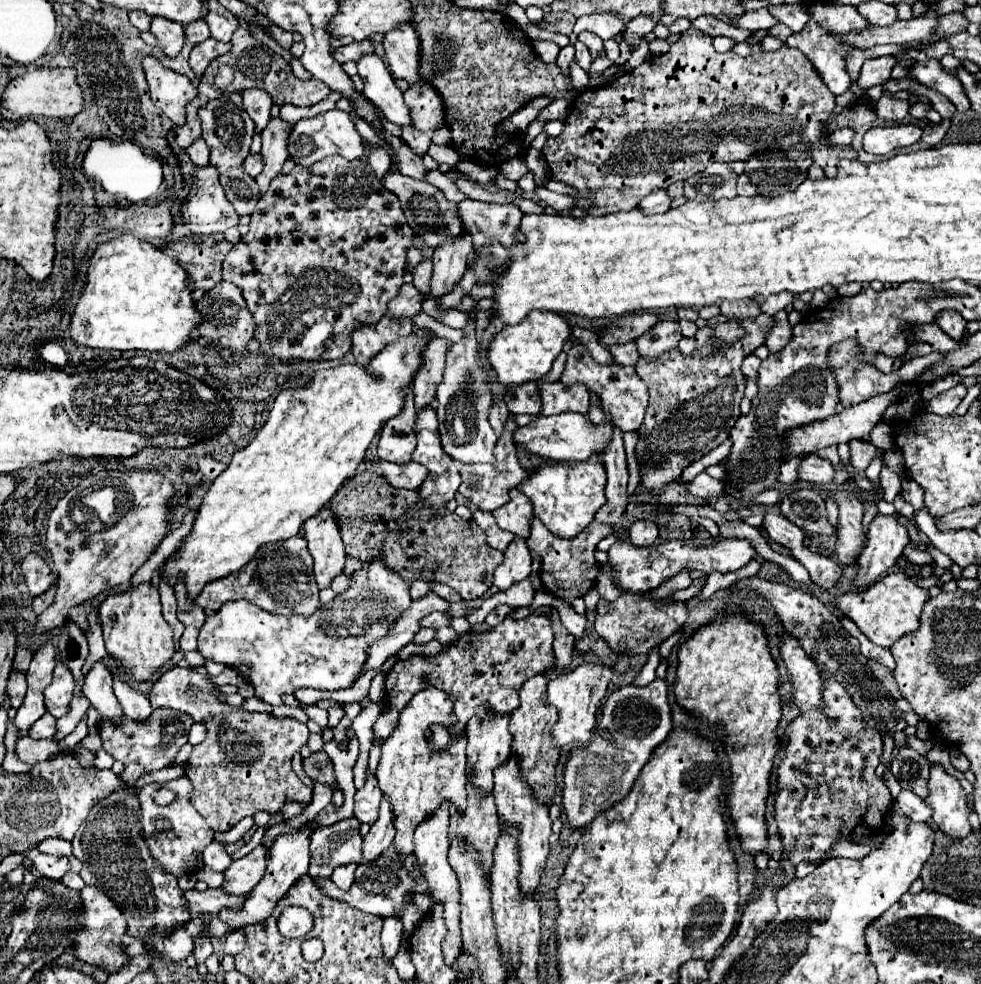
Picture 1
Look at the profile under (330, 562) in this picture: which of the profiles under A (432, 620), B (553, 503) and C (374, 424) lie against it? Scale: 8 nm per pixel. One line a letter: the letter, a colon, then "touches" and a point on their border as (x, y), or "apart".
A: apart
B: apart
C: touches (312, 516)

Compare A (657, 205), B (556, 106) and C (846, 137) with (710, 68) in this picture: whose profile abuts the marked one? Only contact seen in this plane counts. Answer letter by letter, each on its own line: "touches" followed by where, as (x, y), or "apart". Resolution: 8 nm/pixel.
A: touches (650, 193)
B: touches (569, 110)
C: touches (834, 144)

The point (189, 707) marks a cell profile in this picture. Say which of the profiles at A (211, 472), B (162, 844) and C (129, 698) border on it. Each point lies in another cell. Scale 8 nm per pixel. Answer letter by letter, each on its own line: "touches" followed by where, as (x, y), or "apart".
A: apart
B: touches (196, 808)
C: touches (149, 703)

